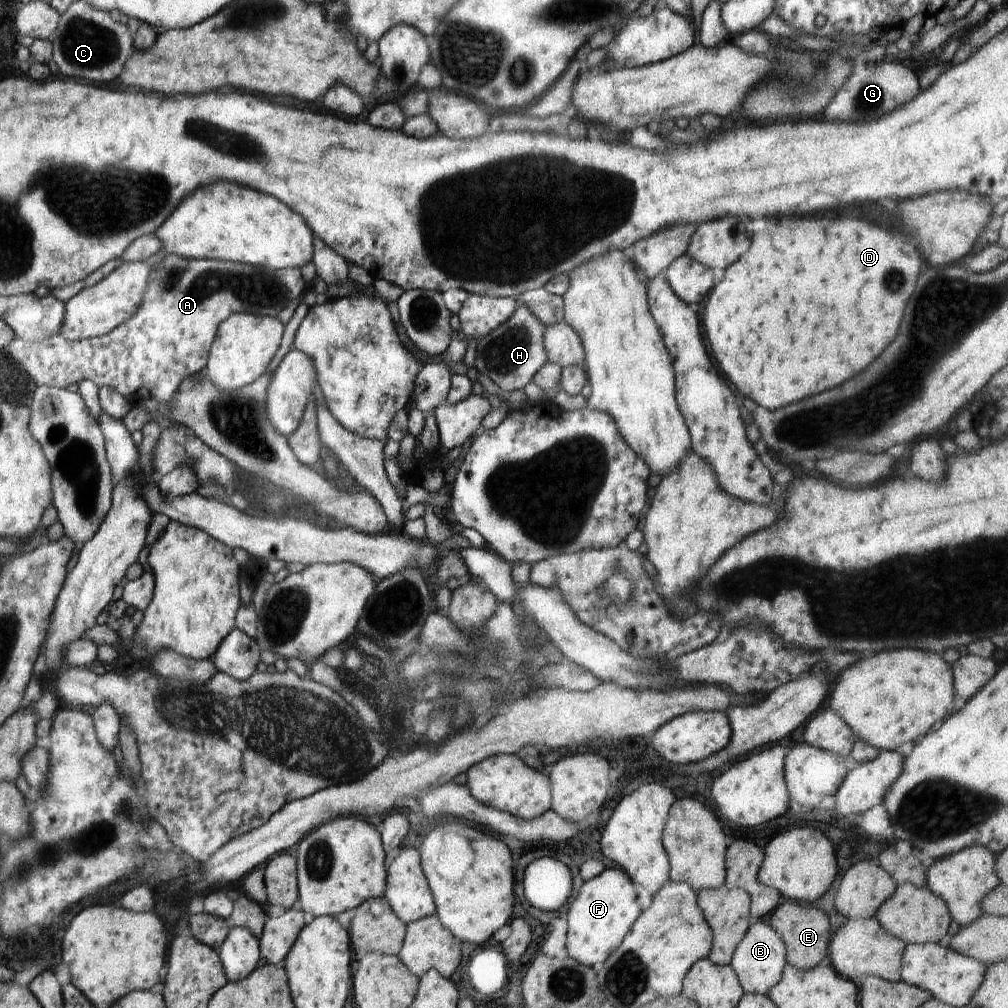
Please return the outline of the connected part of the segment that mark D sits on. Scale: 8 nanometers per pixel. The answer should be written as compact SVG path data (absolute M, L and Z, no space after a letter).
M758 218L754 222L752 248L726 269L723 279L707 296L703 320L712 352L718 360L718 366L742 396L758 402L760 406L764 406L768 410L774 410L774 408L786 406L788 402L798 402L806 396L814 396L824 390L830 390L830 388L842 384L844 380L860 374L894 340L898 326L902 322L904 306L906 306L910 294L914 292L914 286L916 286L924 267L923 258L919 255L917 248L910 244L908 236L899 231L896 234L895 230L892 234L868 220L858 220L858 218L782 218L780 222L774 222L774 220Z

